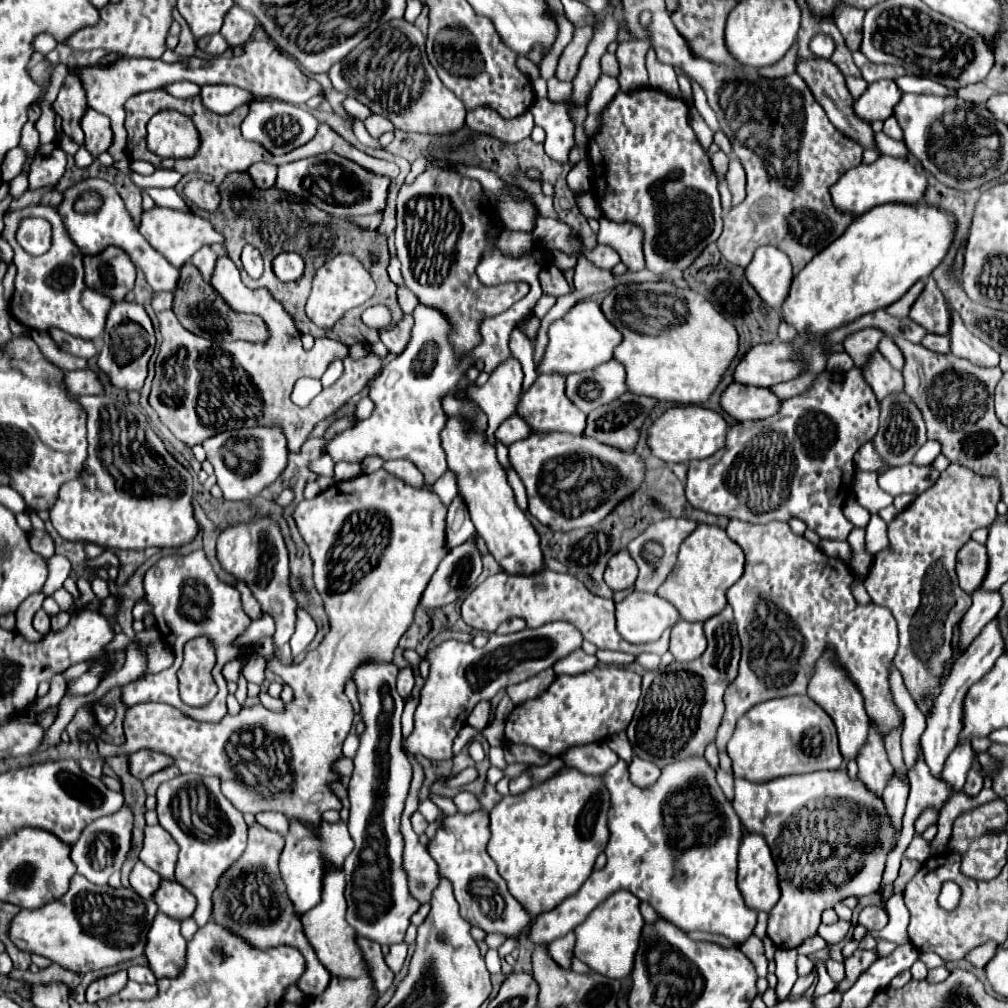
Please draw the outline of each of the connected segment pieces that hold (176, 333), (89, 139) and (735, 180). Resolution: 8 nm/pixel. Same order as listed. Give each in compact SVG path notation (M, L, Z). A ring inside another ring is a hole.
M229 257L217 259L211 285L235 311L255 313L263 317L268 331L271 331L271 337L263 345L249 341L213 343L189 333L177 321L177 317L171 315L169 309L157 313L163 341L155 361L155 379L149 395L149 405L157 411L161 423L185 445L193 447L221 431L267 425L279 427L287 439L289 453L295 453L307 441L307 435L319 421L329 419L333 413L337 413L341 405L345 405L367 385L367 381L377 371L381 371L383 361L375 353L369 353L357 361L347 355L343 359L345 371L335 385L321 391L305 409L293 405L289 395L295 381L299 377L321 377L325 373L325 365L331 359L327 355L327 343L331 343L331 339L317 339L315 347L311 351L305 351L301 347L301 333L295 327L291 315L283 311L283 305L275 301L266 288L249 289L243 285L239 271ZM227 351L231 351L231 363ZM199 409L205 411L205 419Z
M87 107L81 119L81 127L85 131L85 147L93 153L93 157L97 157L101 151L107 151L113 135L111 135L109 119L105 115L99 115L95 113L95 109Z
M731 159L729 163L729 171L727 171L727 187L733 195L733 207L739 205L745 199L745 171L743 165L739 163L739 159Z

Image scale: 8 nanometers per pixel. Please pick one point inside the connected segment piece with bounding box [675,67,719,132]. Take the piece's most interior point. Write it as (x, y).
(700, 100)

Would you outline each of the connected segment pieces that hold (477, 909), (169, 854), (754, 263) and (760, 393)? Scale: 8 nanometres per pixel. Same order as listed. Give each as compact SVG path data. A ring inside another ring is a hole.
M485 809L473 811L469 815L457 813L449 815L437 829L435 837L427 843L429 855L439 865L439 873L453 883L455 899L461 907L461 915L485 933L501 933L507 939L519 939L527 933L527 923L531 915L521 907L519 901L511 897L501 875L497 875L495 861L487 855L489 841L489 813Z
M145 827L145 839L143 849L139 853L139 859L153 871L161 875L161 879L175 879L175 859L179 853L179 845L163 827Z
M759 247L745 269L745 277L767 305L779 309L793 279L791 261L775 247Z
M731 383L721 393L721 407L737 421L755 421L775 415L779 399L769 389Z

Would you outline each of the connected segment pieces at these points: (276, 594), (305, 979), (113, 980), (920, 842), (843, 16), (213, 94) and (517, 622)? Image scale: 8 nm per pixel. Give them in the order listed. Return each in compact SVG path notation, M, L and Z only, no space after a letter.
M255 517L251 521L241 521L227 527L217 539L217 557L221 567L231 573L235 579L241 579L249 585L255 599L261 603L261 609L273 615L277 631L273 643L279 649L285 645L295 631L295 599L289 589L289 551L283 541L279 523L271 517Z
M259 823L249 827L249 843L243 855L219 877L215 895L213 895L213 913L211 921L227 927L231 933L243 937L255 949L267 949L271 945L291 945L299 949L305 957L305 971L297 983L297 987L305 993L307 999L319 997L327 989L331 975L327 967L319 963L315 957L315 949L311 947L309 939L303 933L301 917L295 915L291 901L287 899L287 889L283 887L283 879L279 875L279 855L283 851L285 837L281 833L269 831Z
M119 971L119 973L115 973L115 975L97 979L97 981L93 981L93 983L87 987L87 1001L89 1001L89 1003L105 1001L105 999L117 995L125 985L127 985L127 971Z
M916 835L912 839L908 848L903 854L903 858L915 860L920 863L925 863L931 855L930 843L925 841L921 836Z
M841 5L835 11L835 25L839 27L841 35L845 37L845 43L851 51L861 49L861 39L863 39L863 17L865 11Z
M205 85L199 93L201 103L215 113L231 113L235 107L249 103L251 93L231 85Z
M511 617L511 619L507 619L505 623L501 623L499 625L499 633L515 633L515 631L521 631L521 629L525 629L527 625L525 625L525 619L519 619L519 617Z

